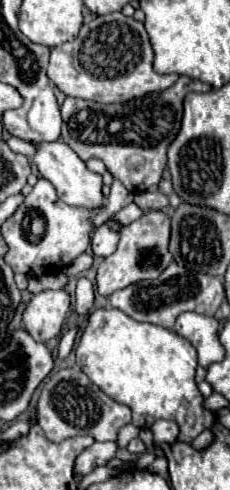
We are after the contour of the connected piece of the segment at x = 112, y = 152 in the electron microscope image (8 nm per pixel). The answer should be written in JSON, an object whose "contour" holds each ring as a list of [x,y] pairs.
{"contour":[[[180,76],[170,88],[146,94],[144,98],[134,98],[124,104],[66,98],[62,104],[62,140],[78,156],[82,156],[82,160],[100,158],[106,164],[106,170],[120,180],[128,192],[144,192],[162,180],[162,172],[168,162],[166,148],[180,132],[182,100],[190,90],[208,92],[212,86],[188,76]]]}

